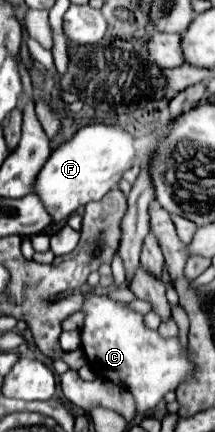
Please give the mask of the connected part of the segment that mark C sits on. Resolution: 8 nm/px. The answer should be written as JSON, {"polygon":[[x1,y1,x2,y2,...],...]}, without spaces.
{"polygon":[[85,294,85,324,81,330,83,352,91,360,93,372,101,378,109,378,113,384,125,388,135,396,137,412,155,408,165,392,175,390,185,376,193,374,187,352,177,338,161,338,159,332,149,330,143,324,143,316,125,308,121,302,109,300,105,294]]}

